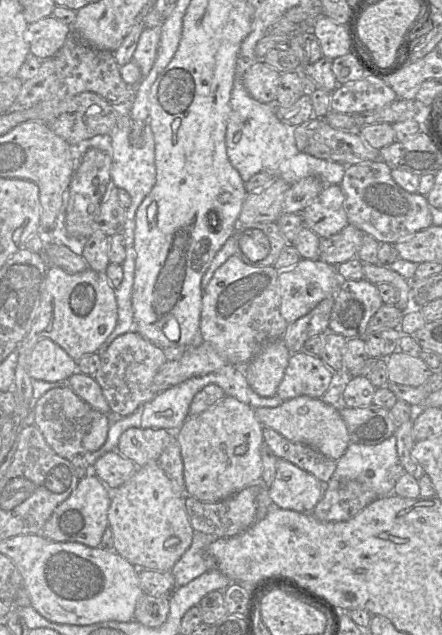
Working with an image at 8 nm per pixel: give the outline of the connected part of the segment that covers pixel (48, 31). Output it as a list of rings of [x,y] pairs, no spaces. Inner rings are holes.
[[[53,16],[29,24],[27,40],[30,53],[41,60],[53,58],[72,30],[72,25],[67,25]]]

